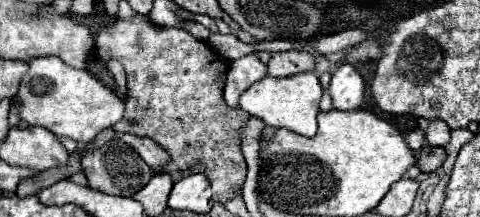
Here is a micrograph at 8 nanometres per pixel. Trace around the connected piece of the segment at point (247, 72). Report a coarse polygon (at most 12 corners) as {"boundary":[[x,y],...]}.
{"boundary":[[256,52],[234,60],[224,100],[236,108],[240,94],[268,74]]}

